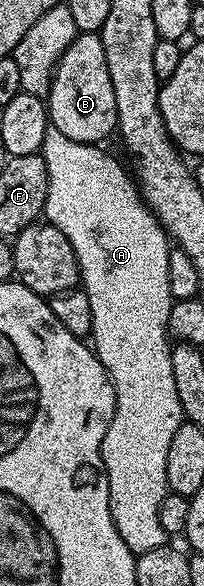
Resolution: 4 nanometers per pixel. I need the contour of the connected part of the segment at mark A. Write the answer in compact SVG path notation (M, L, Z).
M50 128L47 136L43 136L43 144L39 153L47 164L47 200L45 201L44 221L49 222L71 244L71 248L77 257L77 263L81 269L80 285L85 291L87 300L91 303L91 345L97 351L97 358L103 364L103 368L109 373L115 388L115 416L107 428L107 436L103 436L101 455L107 472L107 484L109 485L109 503L111 504L111 520L115 520L115 528L119 528L119 536L123 536L123 544L131 548L134 556L151 552L151 548L159 548L166 545L167 535L163 532L163 524L159 524L159 504L163 496L171 493L167 484L167 448L171 448L171 439L175 432L179 432L182 422L185 421L183 404L179 404L179 391L175 388L175 376L171 372L171 338L169 332L169 317L175 299L171 296L171 284L167 280L167 256L171 249L171 239L160 222L150 212L145 201L141 198L141 191L137 189L136 181L131 177L130 171L121 167L117 158L112 158L107 151L101 150L100 145L92 142L80 142L63 136L63 132Z

